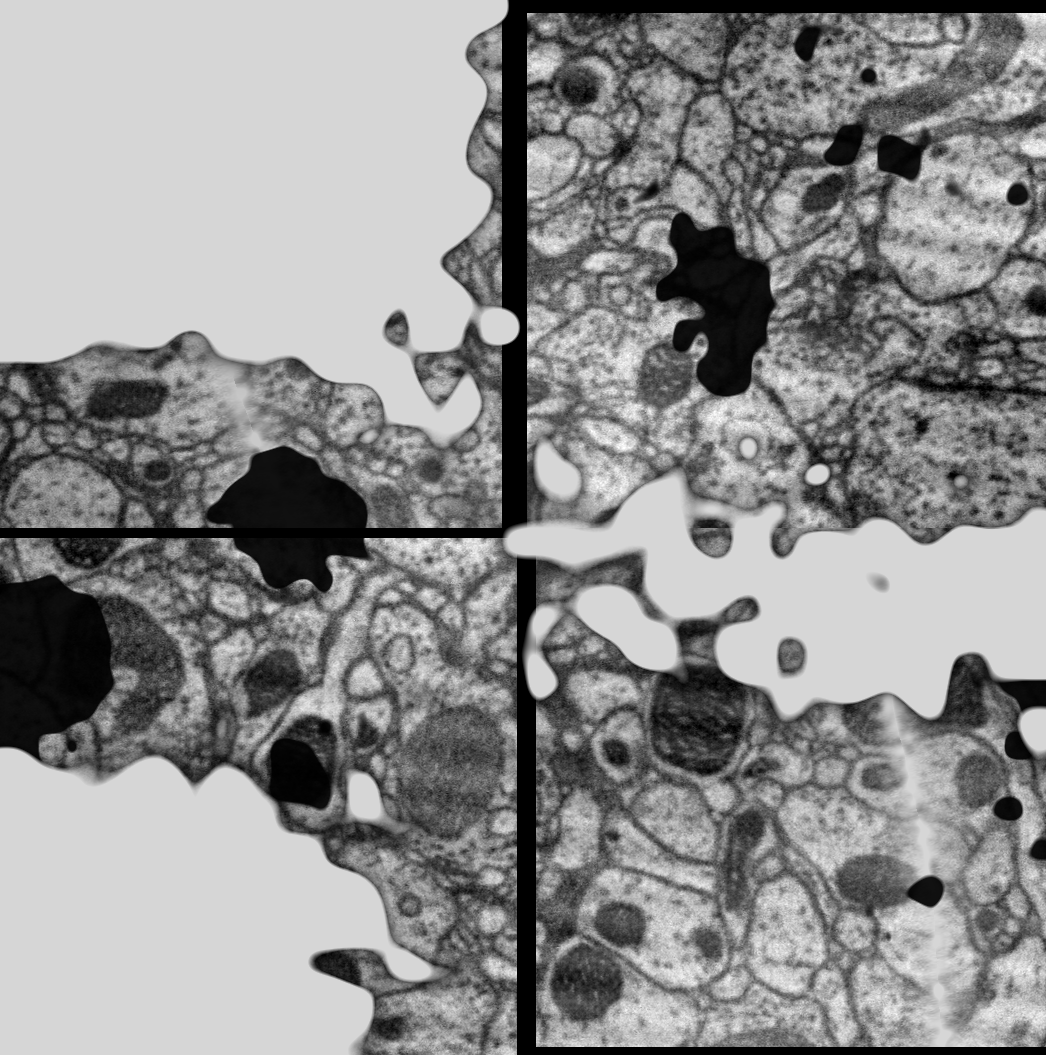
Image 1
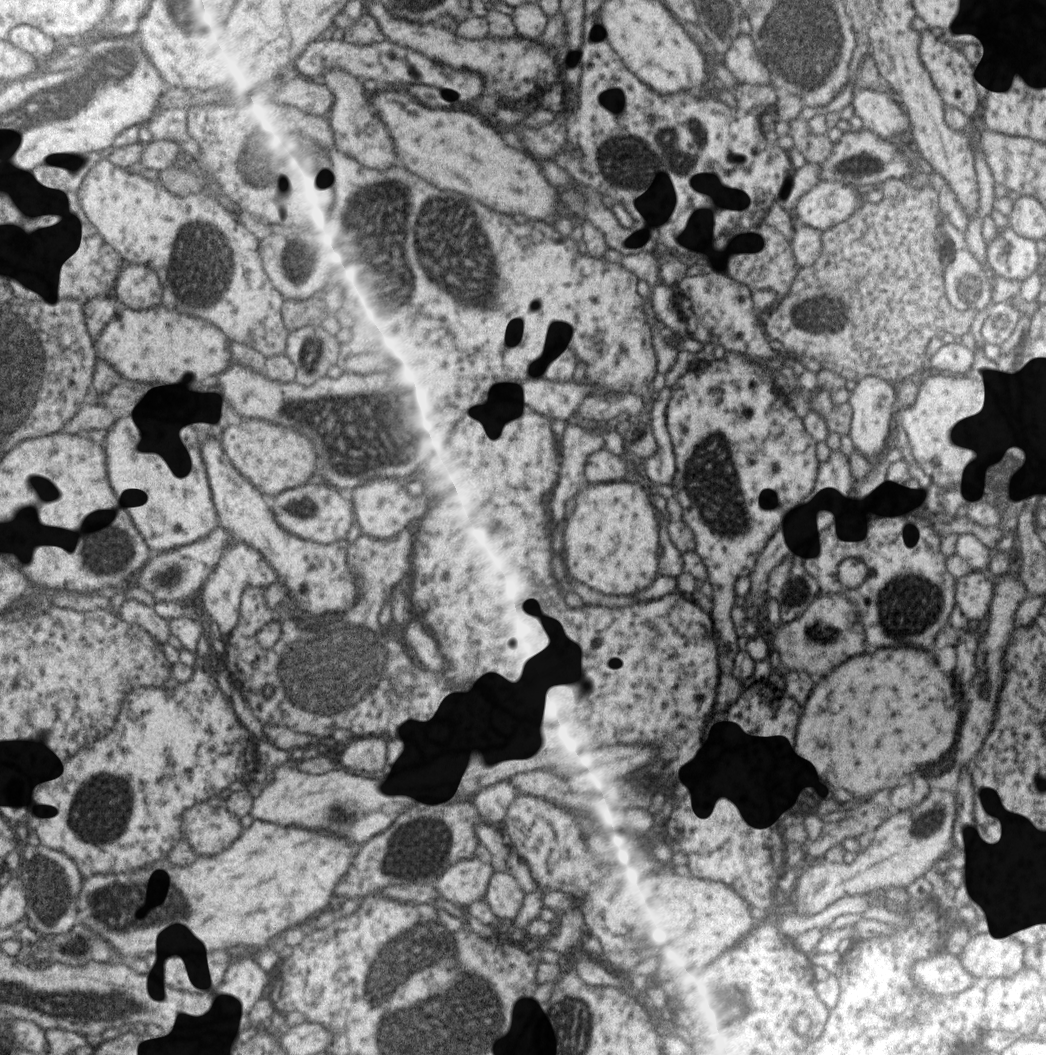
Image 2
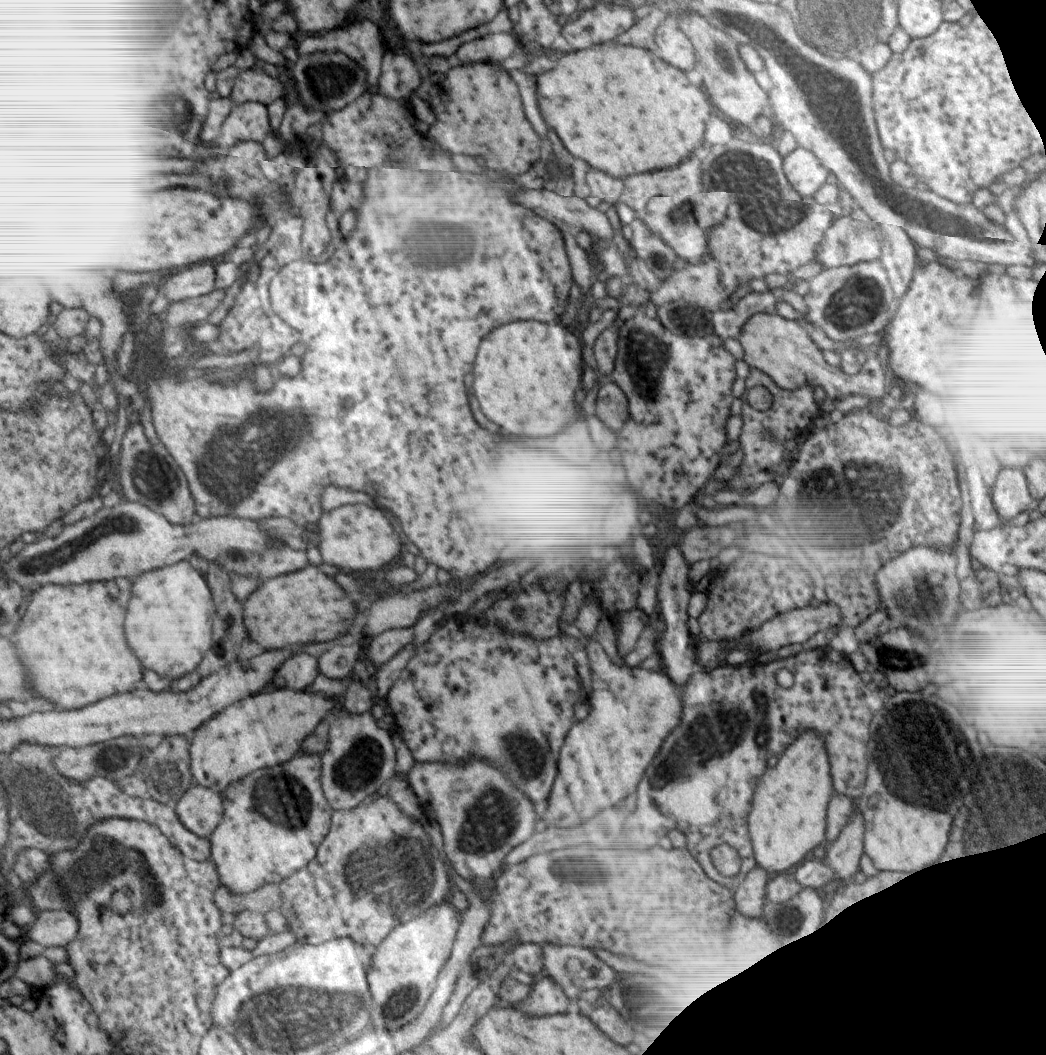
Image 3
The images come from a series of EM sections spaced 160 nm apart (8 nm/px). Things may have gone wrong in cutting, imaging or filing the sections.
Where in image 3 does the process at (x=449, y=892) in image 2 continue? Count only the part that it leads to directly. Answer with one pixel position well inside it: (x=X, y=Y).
(x=248, y=122)

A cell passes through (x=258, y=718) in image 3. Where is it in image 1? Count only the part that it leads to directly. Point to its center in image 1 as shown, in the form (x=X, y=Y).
(x=786, y=942)

